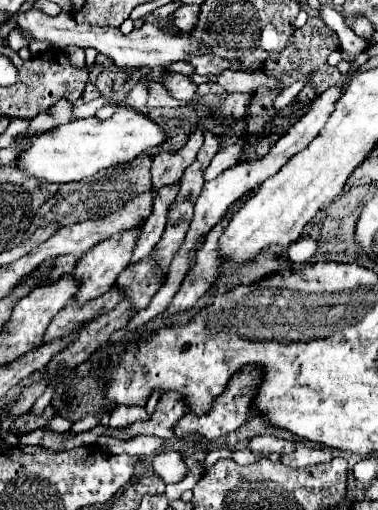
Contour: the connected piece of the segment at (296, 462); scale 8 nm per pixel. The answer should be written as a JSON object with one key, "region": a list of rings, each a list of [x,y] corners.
{"region":[[[295,442],[295,450],[291,454],[283,454],[281,462],[291,466],[291,468],[307,468],[311,464],[321,464],[329,462],[333,456],[329,450],[317,450],[317,448],[307,448],[303,442]]]}

